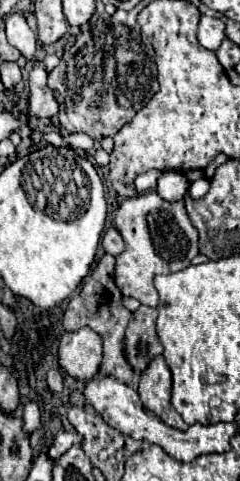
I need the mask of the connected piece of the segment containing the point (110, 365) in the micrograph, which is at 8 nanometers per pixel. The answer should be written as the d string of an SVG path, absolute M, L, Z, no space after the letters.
M105 254L97 266L93 268L93 272L87 276L81 292L77 296L71 298L65 316L63 316L63 326L65 330L77 330L81 326L89 326L93 330L99 332L99 336L103 338L103 364L99 374L105 376L113 376L125 384L131 384L133 380L133 370L131 366L125 362L123 356L123 334L125 334L125 326L131 318L131 312L127 312L121 304L121 292L117 290L115 282L113 282L113 270L115 270L115 258L111 254Z

